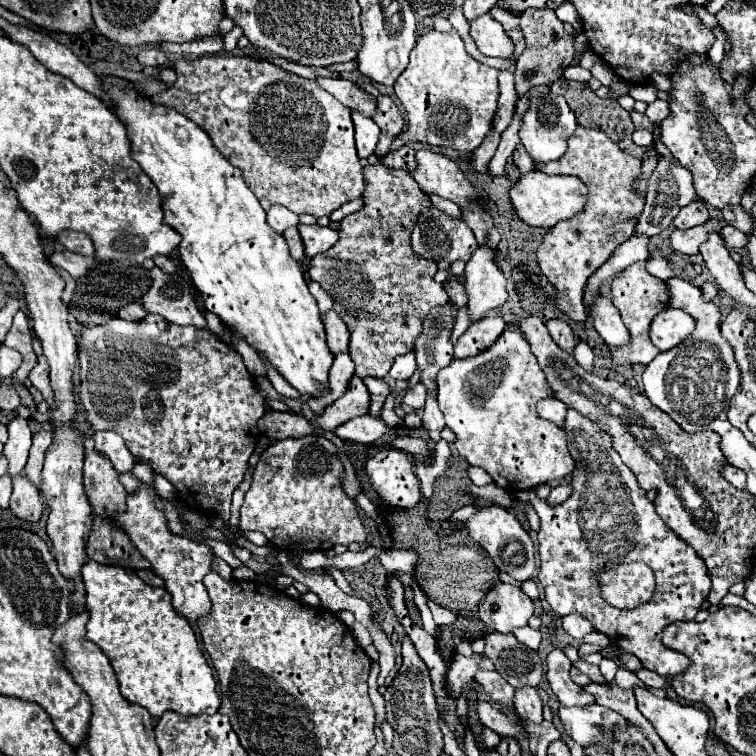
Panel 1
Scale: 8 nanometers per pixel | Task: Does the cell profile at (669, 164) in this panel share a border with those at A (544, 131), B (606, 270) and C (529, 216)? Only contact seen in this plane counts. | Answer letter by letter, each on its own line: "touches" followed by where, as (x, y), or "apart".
A: apart
B: touches (642, 234)
C: apart

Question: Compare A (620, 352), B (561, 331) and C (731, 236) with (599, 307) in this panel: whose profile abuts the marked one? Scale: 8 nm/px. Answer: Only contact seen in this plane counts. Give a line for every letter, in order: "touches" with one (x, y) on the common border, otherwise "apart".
A: touches (622, 322)
B: apart
C: apart

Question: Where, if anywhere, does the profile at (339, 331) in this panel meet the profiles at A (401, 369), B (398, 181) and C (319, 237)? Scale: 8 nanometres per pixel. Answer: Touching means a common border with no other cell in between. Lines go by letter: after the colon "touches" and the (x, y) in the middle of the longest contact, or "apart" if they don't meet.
A: apart
B: touches (345, 325)
C: apart

